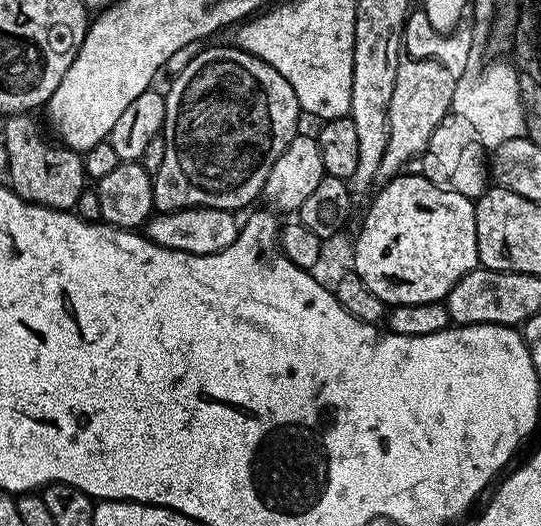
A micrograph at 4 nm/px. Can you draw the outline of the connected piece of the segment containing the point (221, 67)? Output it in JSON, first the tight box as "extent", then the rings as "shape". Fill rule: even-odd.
{"extent":[152,46,303,213],"shape":[[[230,46],[230,48],[208,48],[202,47],[201,52],[192,58],[191,62],[175,77],[168,81],[169,92],[164,93],[165,98],[165,127],[163,135],[165,137],[165,149],[163,150],[163,166],[152,173],[153,177],[153,207],[158,213],[177,212],[181,208],[218,208],[236,213],[237,208],[248,209],[253,199],[260,197],[265,191],[267,174],[271,174],[271,166],[279,162],[283,150],[293,141],[293,137],[298,135],[297,119],[303,116],[299,102],[296,100],[295,90],[291,83],[287,82],[283,74],[271,67],[267,62],[261,61],[259,57],[252,56],[243,51],[242,48]]]}

